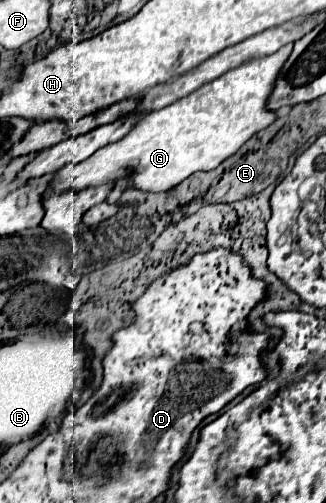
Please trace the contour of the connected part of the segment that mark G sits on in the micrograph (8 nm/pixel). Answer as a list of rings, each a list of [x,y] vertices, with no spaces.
[[[287,44],[287,46],[283,46],[283,50],[277,50],[271,56],[253,58],[253,60],[241,64],[239,68],[225,72],[217,80],[213,80],[213,82],[205,84],[203,88],[191,92],[189,96],[169,104],[167,108],[147,114],[143,118],[143,122],[139,122],[139,126],[135,126],[135,130],[131,130],[131,134],[125,134],[119,142],[103,146],[91,158],[87,158],[75,166],[65,166],[65,168],[57,170],[53,176],[53,190],[65,192],[65,194],[57,196],[53,192],[53,194],[45,196],[47,198],[43,202],[45,218],[43,218],[41,226],[43,228],[63,228],[63,226],[79,224],[81,216],[95,204],[101,204],[107,198],[107,194],[111,192],[103,184],[111,184],[111,188],[115,188],[119,184],[119,180],[127,180],[127,188],[137,188],[143,192],[165,192],[165,190],[175,188],[179,182],[189,178],[193,172],[201,172],[201,170],[207,172],[207,170],[217,168],[225,158],[235,154],[253,134],[267,128],[275,120],[275,112],[267,112],[267,98],[273,90],[279,70],[285,64],[285,60],[289,58],[291,50],[293,50],[293,44]]]

